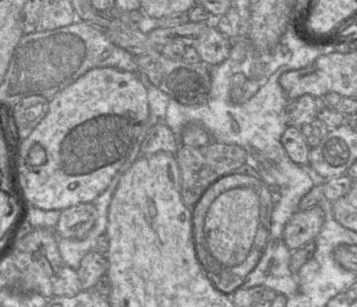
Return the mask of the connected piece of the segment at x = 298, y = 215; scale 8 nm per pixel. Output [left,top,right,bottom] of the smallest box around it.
[285,205,325,251]

